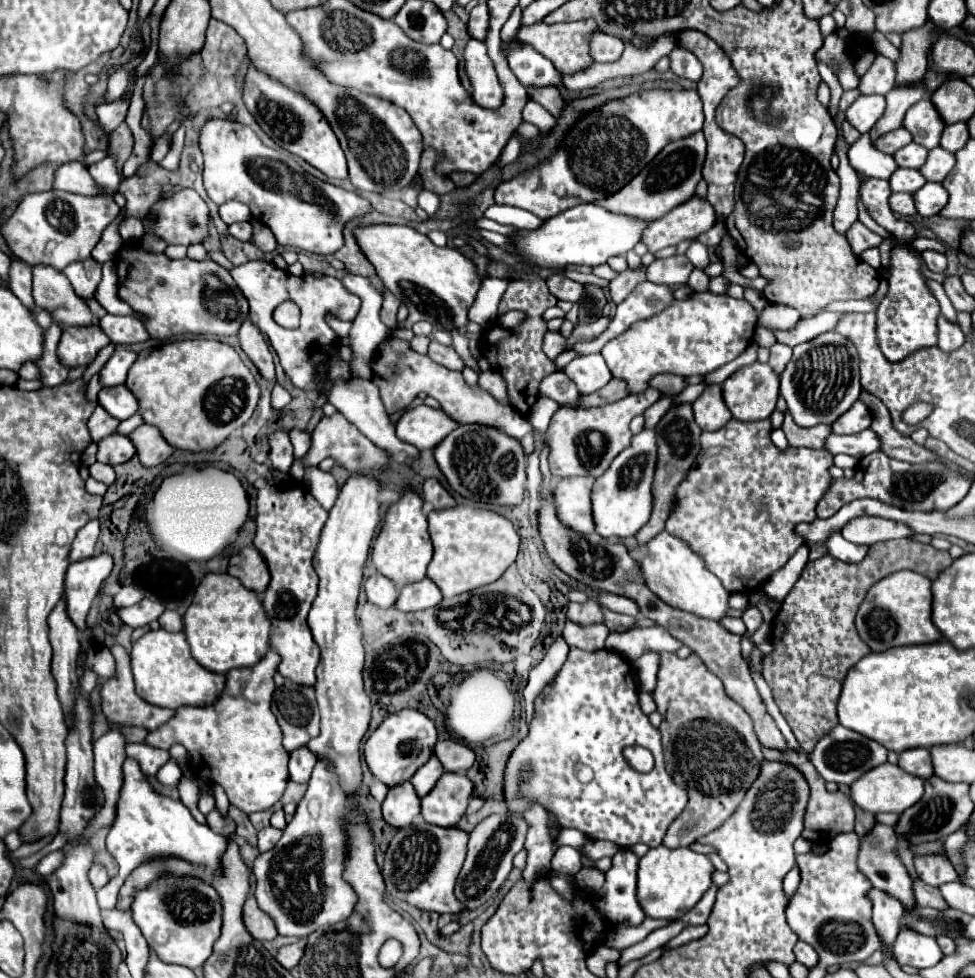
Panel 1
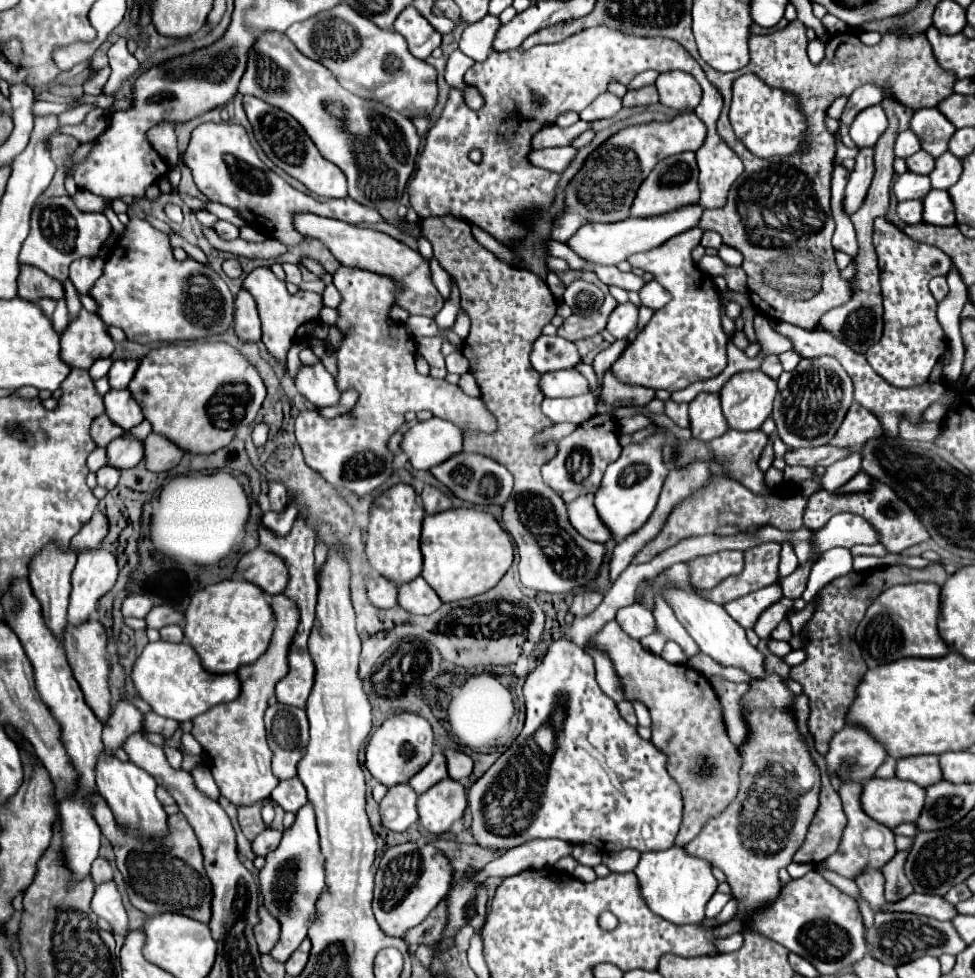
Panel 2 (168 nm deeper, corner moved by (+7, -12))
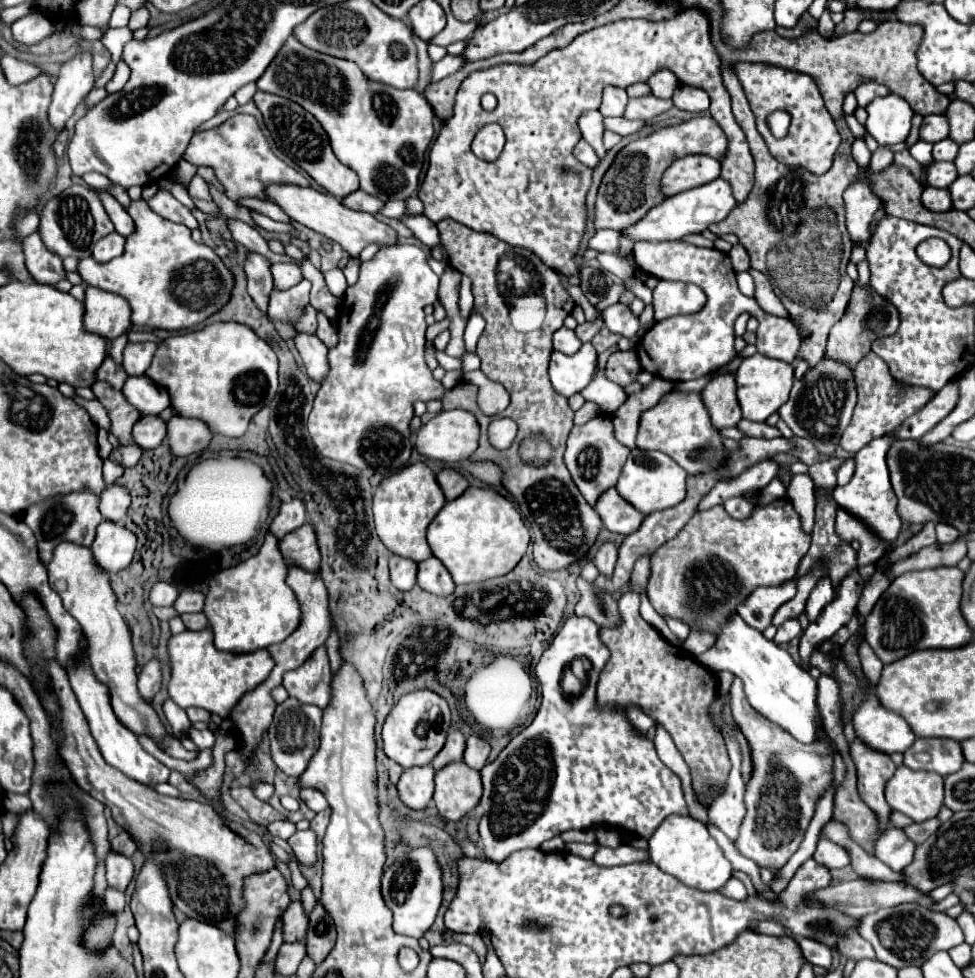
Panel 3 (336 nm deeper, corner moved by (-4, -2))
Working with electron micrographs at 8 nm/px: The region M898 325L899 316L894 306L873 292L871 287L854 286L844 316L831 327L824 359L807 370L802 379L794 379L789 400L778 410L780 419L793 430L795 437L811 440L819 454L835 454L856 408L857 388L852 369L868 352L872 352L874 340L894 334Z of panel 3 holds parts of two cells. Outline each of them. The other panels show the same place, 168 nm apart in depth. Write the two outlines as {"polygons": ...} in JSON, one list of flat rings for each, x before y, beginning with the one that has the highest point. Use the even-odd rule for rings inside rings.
{"polygons":[[[854,286,849,304,844,316,831,327,826,345,825,357,837,360,850,369,855,369,868,352,872,352,871,345,879,337,889,336,897,331,899,316,897,309,887,300,878,296,871,287]],[[824,358,810,368,802,379,794,379,789,400,781,406,778,414,796,437,811,440,819,454,832,456,840,447,843,431,851,423,857,403,857,388,853,371,837,360]]]}

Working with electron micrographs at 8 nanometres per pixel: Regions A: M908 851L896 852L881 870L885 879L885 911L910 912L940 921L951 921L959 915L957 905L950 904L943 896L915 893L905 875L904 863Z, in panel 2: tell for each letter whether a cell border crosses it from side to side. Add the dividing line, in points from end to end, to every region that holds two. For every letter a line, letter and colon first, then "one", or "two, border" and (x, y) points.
A: two, border (914, 893), (899, 901), (887, 903)

